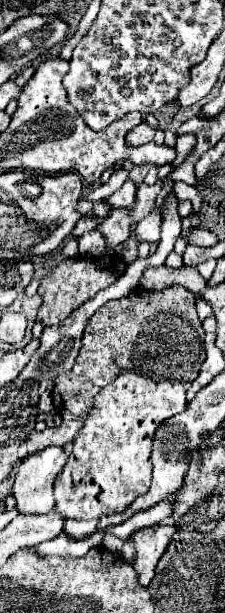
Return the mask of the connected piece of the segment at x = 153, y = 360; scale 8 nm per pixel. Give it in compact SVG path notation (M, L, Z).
M169 286L163 290L155 290L155 292L137 288L129 296L121 298L117 302L105 304L101 310L97 310L93 314L91 322L85 328L83 346L79 350L75 366L55 380L53 406L57 410L57 414L61 416L61 424L57 428L43 430L43 432L33 430L23 444L25 456L37 454L45 446L63 446L65 442L71 442L77 436L77 432L81 430L81 426L89 414L89 406L93 406L95 394L101 388L105 388L109 382L113 382L119 376L119 372L125 368L135 370L137 374L149 376L153 380L173 380L173 382L187 382L187 384L193 382L199 376L199 368L205 360L203 340L205 340L205 332L201 328L201 320L199 320L197 312L195 312L195 294L183 286Z

